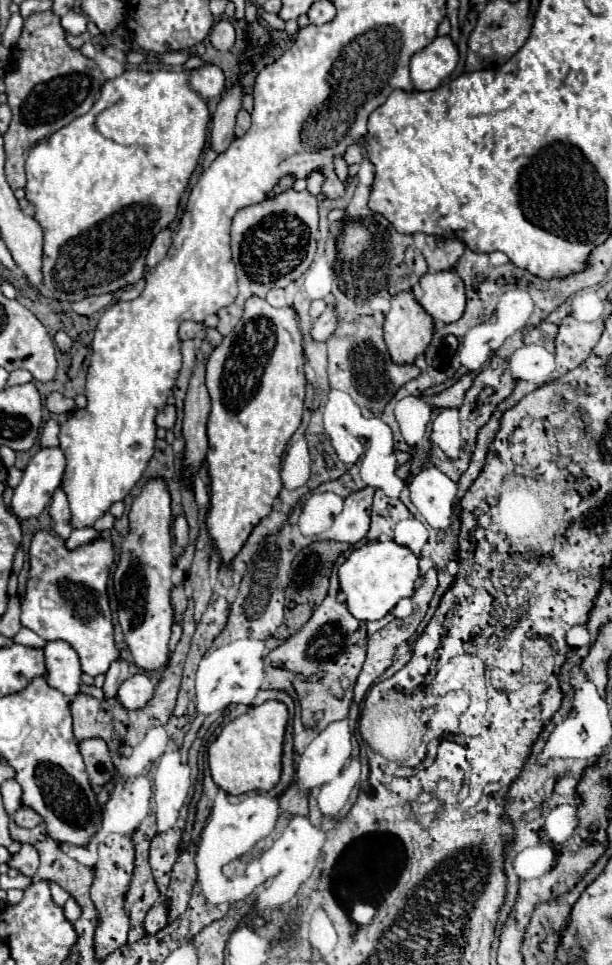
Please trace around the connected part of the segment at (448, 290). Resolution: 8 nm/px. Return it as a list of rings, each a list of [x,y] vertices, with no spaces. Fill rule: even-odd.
[[[454,268],[440,272],[426,272],[420,278],[420,304],[424,310],[442,322],[456,322],[460,314],[464,314],[466,298],[464,298],[464,282]]]

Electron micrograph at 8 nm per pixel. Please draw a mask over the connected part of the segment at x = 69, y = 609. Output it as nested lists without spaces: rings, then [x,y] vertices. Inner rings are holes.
[[[38,530],[30,544],[30,574],[26,584],[26,594],[22,598],[22,626],[34,630],[44,640],[66,640],[80,656],[82,670],[90,676],[106,674],[110,662],[118,660],[118,650],[114,648],[112,612],[108,604],[108,578],[114,564],[114,544],[110,538],[96,538],[74,550],[66,548],[66,542],[52,534],[50,530]]]

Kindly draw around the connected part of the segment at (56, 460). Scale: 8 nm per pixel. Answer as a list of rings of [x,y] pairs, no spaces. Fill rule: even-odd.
[[[60,448],[38,450],[24,470],[24,480],[14,488],[10,512],[20,520],[38,516],[60,486],[66,468],[66,458]]]

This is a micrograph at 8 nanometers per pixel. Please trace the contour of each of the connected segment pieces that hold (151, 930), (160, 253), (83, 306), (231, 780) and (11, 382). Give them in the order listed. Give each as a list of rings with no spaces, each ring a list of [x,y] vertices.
[[[166,902],[150,908],[150,912],[146,914],[146,920],[144,920],[144,928],[146,928],[146,934],[156,934],[158,930],[162,930],[166,926]]]
[[[168,228],[156,234],[156,238],[152,240],[152,246],[148,250],[148,258],[146,258],[146,264],[150,268],[154,268],[166,256],[166,252],[170,248],[170,238],[172,238],[172,232]]]
[[[112,294],[92,296],[92,298],[84,298],[84,300],[80,300],[80,302],[74,302],[74,304],[72,304],[72,310],[74,310],[76,314],[80,314],[80,316],[92,316],[92,314],[104,310],[112,300],[114,300]]]
[[[268,700],[260,706],[248,708],[246,714],[238,716],[222,728],[218,738],[208,748],[208,766],[212,780],[226,794],[246,792],[270,792],[280,778],[282,740],[288,722],[288,710],[282,702]]]
[[[14,370],[10,372],[6,386],[18,386],[18,384],[26,384],[32,380],[32,374],[28,374],[28,370]]]

